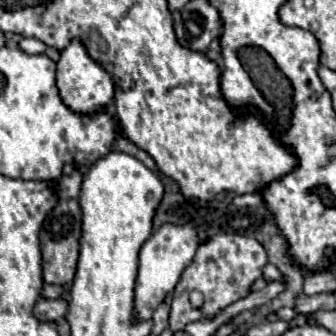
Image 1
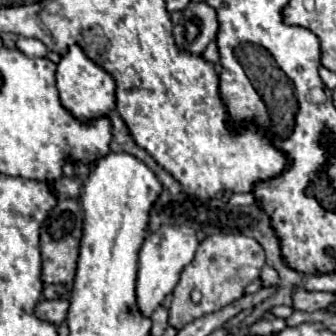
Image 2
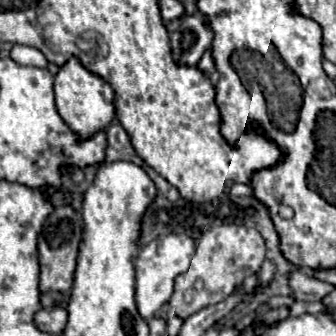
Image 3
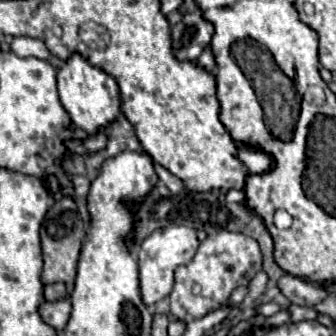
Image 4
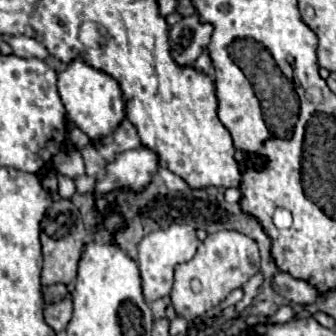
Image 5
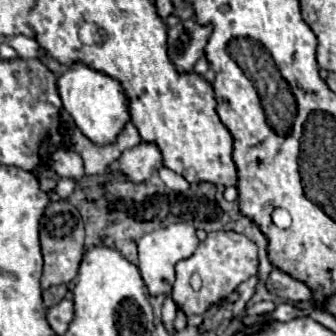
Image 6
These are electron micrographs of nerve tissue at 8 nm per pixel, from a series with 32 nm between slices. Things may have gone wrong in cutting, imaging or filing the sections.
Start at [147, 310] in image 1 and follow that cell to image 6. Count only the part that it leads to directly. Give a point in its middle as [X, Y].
[159, 251]

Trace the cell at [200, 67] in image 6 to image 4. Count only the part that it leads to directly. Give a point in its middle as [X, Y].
[207, 60]

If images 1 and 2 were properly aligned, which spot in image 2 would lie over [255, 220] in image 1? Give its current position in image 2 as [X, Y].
[255, 220]

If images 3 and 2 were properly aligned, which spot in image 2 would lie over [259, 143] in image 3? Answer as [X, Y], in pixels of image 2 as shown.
[256, 151]

